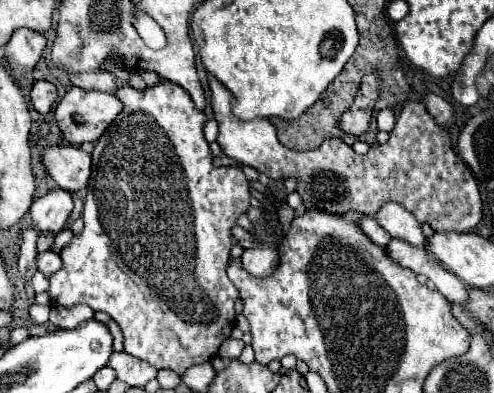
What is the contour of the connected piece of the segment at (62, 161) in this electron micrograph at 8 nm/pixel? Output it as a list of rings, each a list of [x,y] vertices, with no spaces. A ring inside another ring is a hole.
[[[49,147],[43,153],[43,165],[55,183],[69,193],[83,193],[91,175],[91,155],[79,147]]]

